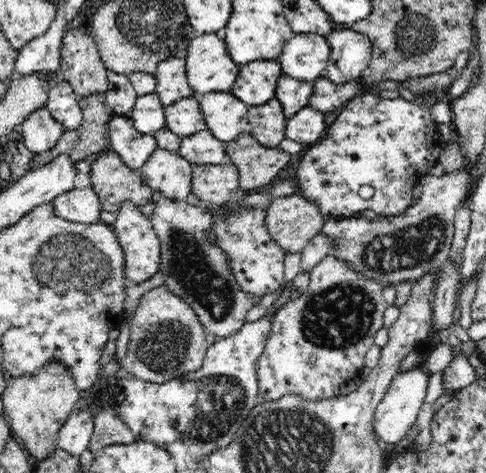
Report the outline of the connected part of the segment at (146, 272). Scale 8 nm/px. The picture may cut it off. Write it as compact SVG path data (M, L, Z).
M124 201L115 212L116 221L111 224L118 235L118 243L124 251L124 276L129 284L138 284L152 278L158 272L160 264L161 244L149 218L146 218L140 207L130 201Z

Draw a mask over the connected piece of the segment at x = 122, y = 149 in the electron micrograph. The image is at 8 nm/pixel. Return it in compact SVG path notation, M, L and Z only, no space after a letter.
M118 115L107 126L108 149L116 152L128 168L138 171L159 149L156 138L138 131L129 116Z

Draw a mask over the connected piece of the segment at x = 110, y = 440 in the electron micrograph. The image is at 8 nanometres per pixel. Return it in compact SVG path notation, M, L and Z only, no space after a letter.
M113 406L103 408L94 419L94 432L92 432L88 448L97 454L101 448L111 444L132 444L136 440L134 433L128 429L126 422L114 411Z

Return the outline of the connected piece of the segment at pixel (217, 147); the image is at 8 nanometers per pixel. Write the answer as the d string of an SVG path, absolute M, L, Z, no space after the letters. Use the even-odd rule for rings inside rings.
M207 128L192 136L182 137L177 153L192 165L231 162L226 155L225 144L217 140Z

